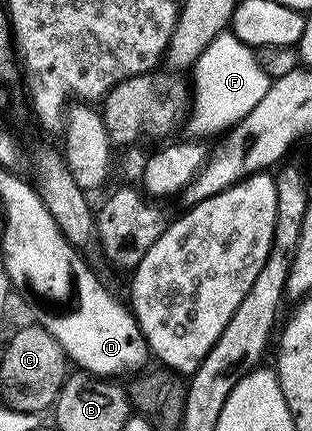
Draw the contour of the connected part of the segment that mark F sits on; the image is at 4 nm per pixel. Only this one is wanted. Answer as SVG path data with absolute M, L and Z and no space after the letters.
M222 33L216 36L211 44L200 55L200 59L193 68L195 83L193 79L193 94L189 99L189 118L186 120L185 127L192 131L192 136L215 135L226 132L235 124L242 121L251 109L265 96L269 89L272 79L265 74L257 65L255 52L250 47L241 42L236 35Z

